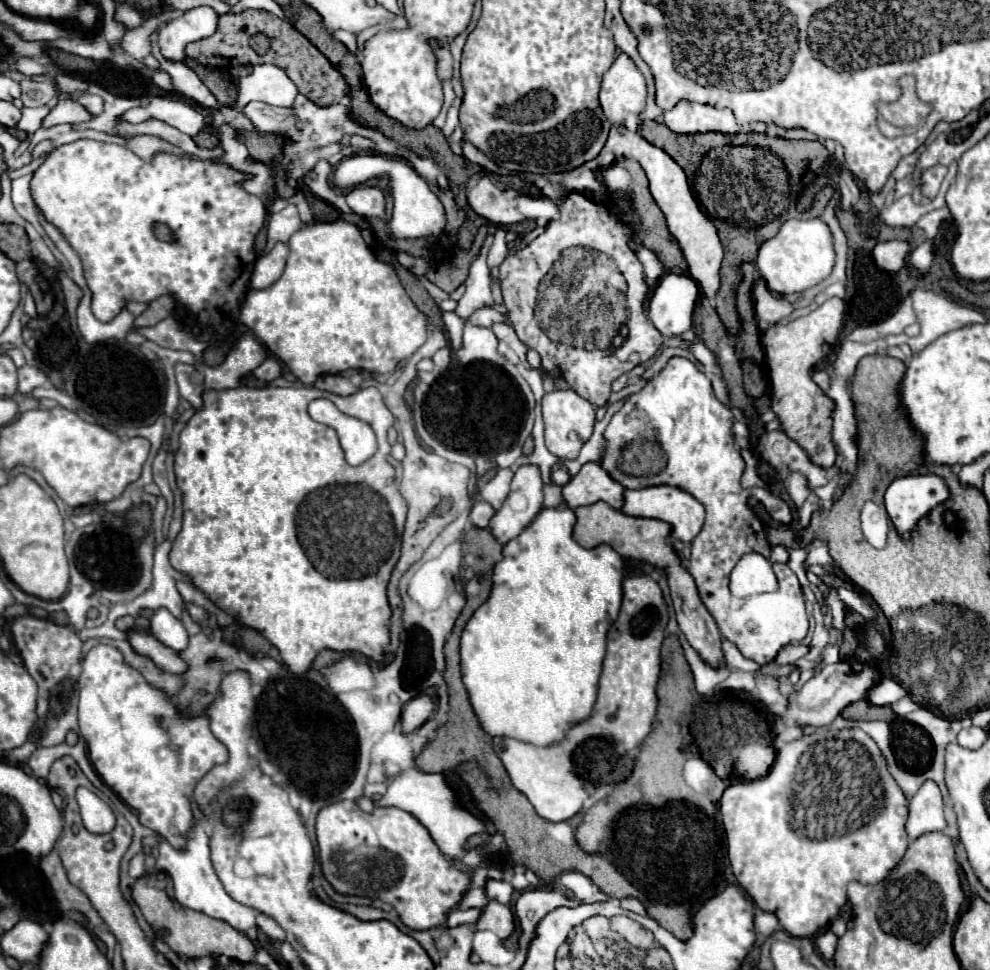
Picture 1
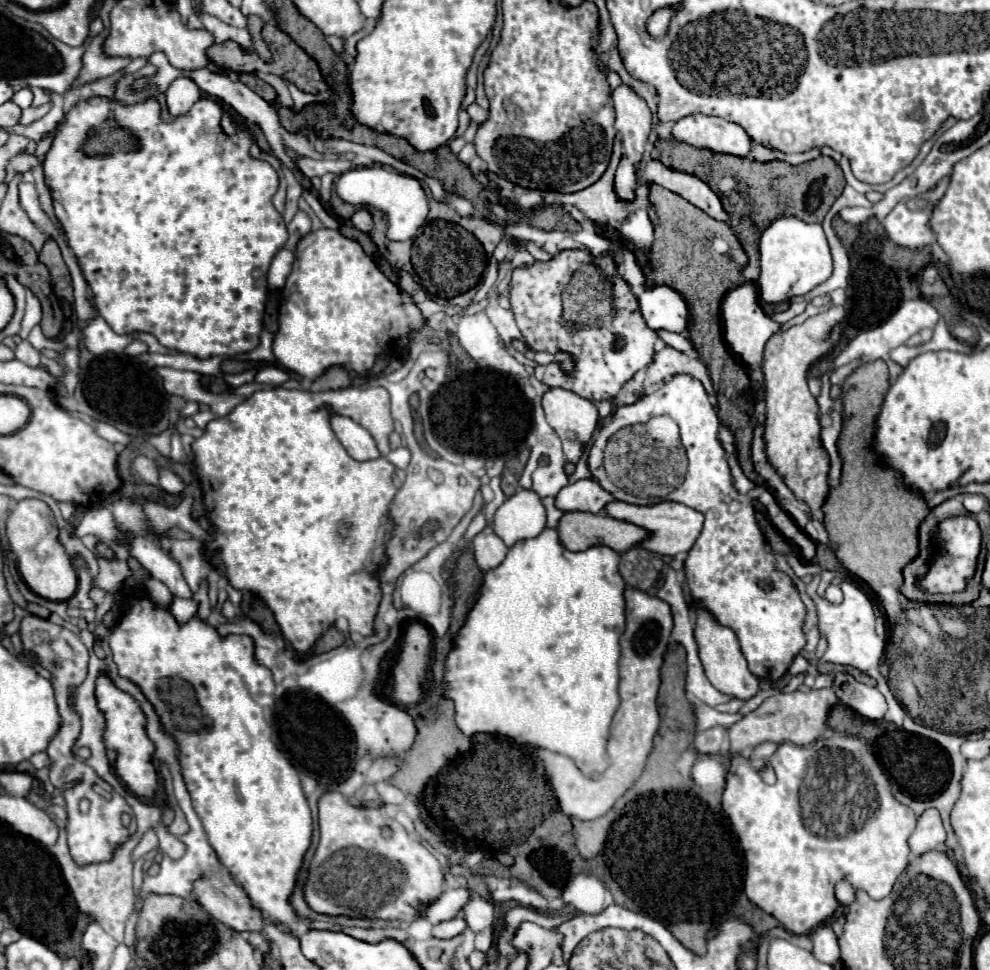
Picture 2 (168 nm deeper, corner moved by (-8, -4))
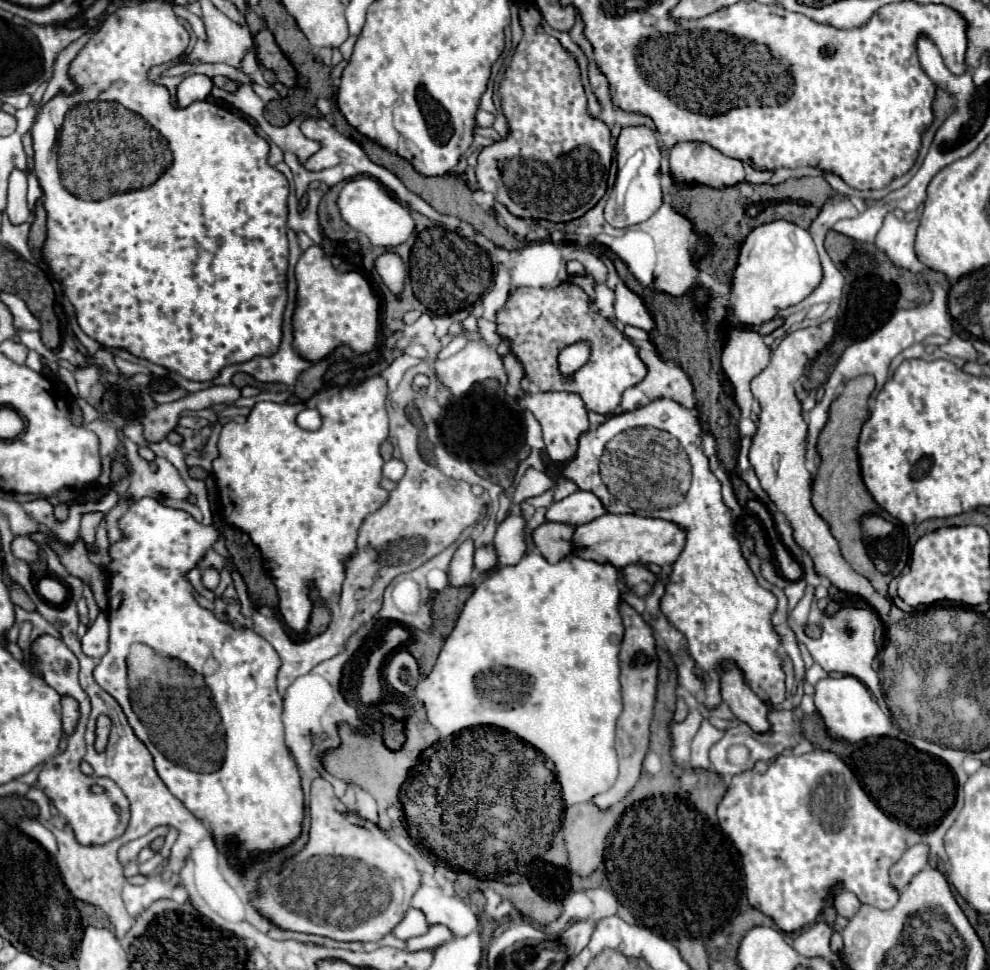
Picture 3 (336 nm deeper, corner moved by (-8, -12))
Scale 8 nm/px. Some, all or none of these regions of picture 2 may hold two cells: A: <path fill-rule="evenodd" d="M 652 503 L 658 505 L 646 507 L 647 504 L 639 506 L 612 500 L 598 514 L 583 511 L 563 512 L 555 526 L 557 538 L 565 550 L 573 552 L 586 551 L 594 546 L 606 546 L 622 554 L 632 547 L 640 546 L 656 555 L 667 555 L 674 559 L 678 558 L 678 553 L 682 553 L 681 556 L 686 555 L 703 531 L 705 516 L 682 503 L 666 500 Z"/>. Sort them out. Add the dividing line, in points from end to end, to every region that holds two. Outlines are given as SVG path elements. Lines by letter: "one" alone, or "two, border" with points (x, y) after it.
A: two, border (603, 511), (613, 518), (640, 526), (646, 532), (646, 535), (639, 545)

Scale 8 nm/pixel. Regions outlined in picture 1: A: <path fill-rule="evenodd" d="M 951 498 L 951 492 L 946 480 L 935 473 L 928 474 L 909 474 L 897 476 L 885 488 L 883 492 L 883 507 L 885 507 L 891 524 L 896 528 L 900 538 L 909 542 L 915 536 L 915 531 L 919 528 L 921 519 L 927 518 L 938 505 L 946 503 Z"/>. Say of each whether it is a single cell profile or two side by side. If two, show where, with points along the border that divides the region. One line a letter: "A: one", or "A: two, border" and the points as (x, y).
A: one

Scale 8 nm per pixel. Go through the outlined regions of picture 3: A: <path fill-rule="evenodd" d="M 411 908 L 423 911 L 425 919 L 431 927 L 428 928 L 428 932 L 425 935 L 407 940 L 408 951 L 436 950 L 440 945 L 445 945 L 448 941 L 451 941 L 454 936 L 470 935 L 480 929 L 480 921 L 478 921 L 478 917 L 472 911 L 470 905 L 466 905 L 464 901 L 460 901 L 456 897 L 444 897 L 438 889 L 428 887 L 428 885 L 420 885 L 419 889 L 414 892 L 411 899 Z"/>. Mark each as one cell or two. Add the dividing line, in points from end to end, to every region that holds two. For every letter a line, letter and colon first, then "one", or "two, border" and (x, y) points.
A: two, border (430, 925), (443, 924), (455, 935)

